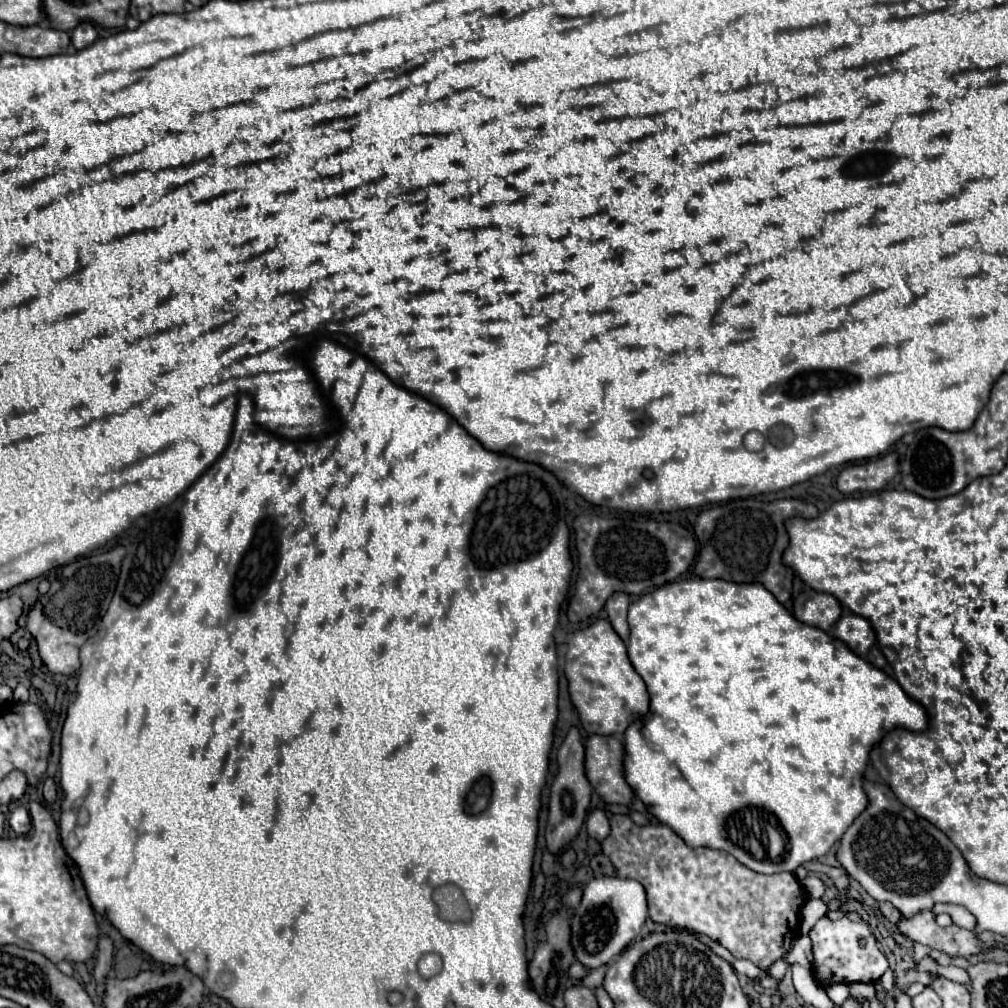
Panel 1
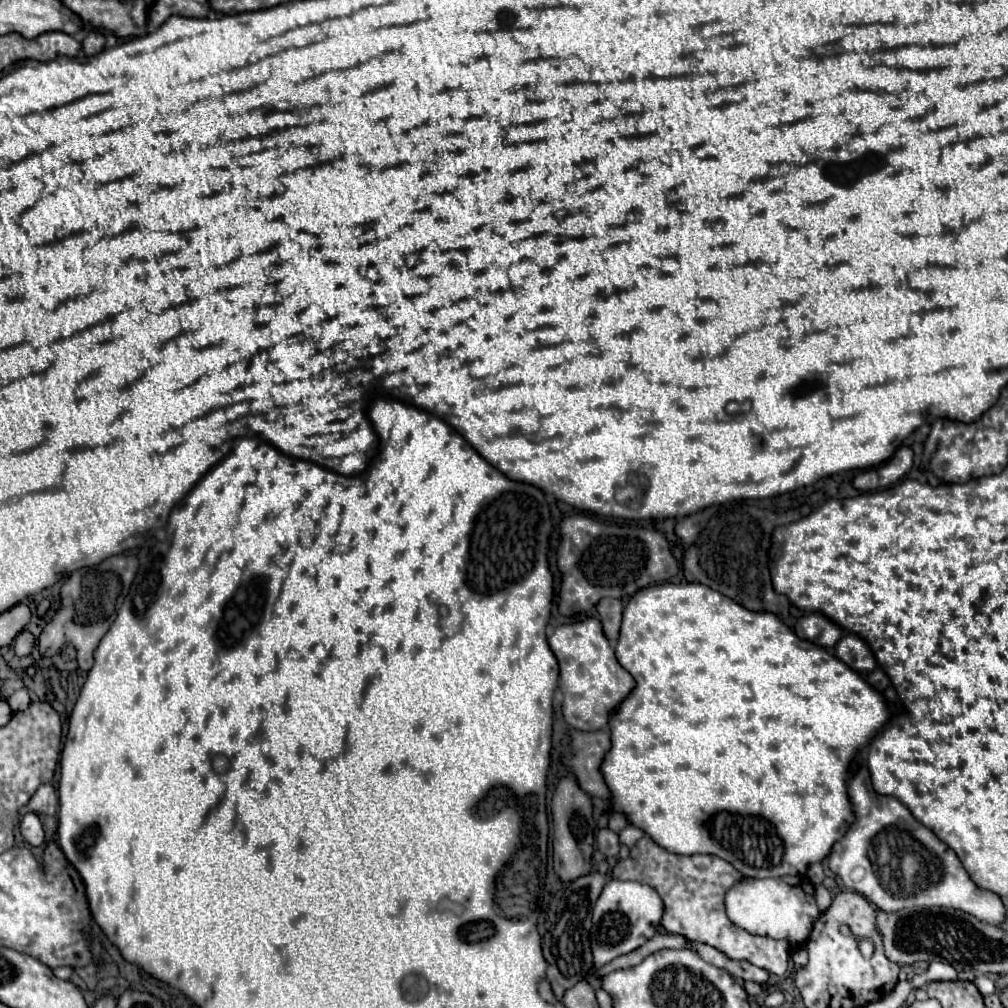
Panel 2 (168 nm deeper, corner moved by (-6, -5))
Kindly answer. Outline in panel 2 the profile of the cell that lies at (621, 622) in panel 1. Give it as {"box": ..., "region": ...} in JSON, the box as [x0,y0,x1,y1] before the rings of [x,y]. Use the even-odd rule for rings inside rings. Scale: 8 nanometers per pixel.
{"box":[596,599,622,645],"region":[[[602,599],[596,605],[596,611],[600,615],[602,621],[602,631],[606,635],[606,639],[616,645],[618,641],[618,631],[620,631],[620,621],[622,621],[622,603],[620,599]]]}

